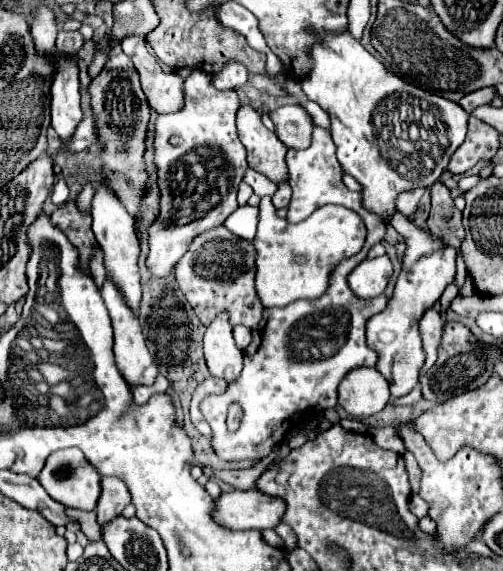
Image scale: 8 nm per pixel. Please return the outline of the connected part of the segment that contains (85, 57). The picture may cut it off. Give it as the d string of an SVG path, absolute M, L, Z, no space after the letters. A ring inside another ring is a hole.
M93 40L85 42L81 50L76 54L77 65L79 68L79 78L81 87L87 89L92 78L88 74L88 67L92 63L96 52L95 43Z

